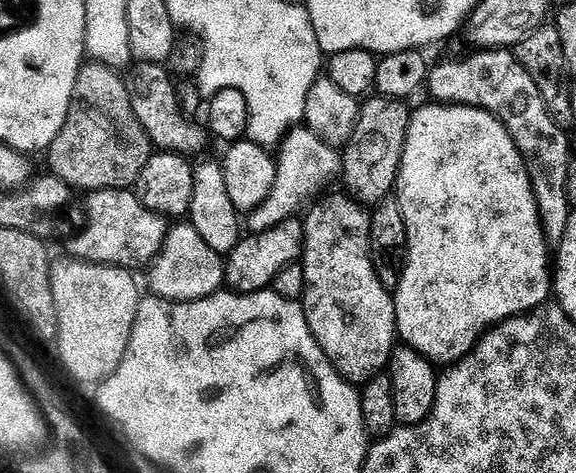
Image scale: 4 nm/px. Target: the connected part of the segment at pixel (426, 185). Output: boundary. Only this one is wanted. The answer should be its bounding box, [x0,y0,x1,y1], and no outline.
[393,102,553,366]

